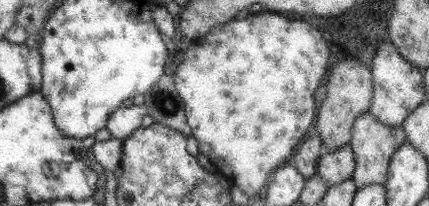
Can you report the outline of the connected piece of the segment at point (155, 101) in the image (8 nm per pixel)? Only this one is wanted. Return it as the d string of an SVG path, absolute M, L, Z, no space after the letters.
M168 75L162 76L159 82L144 94L142 104L154 123L167 125L183 135L191 136L191 130L186 124L185 102L178 95L177 86Z

